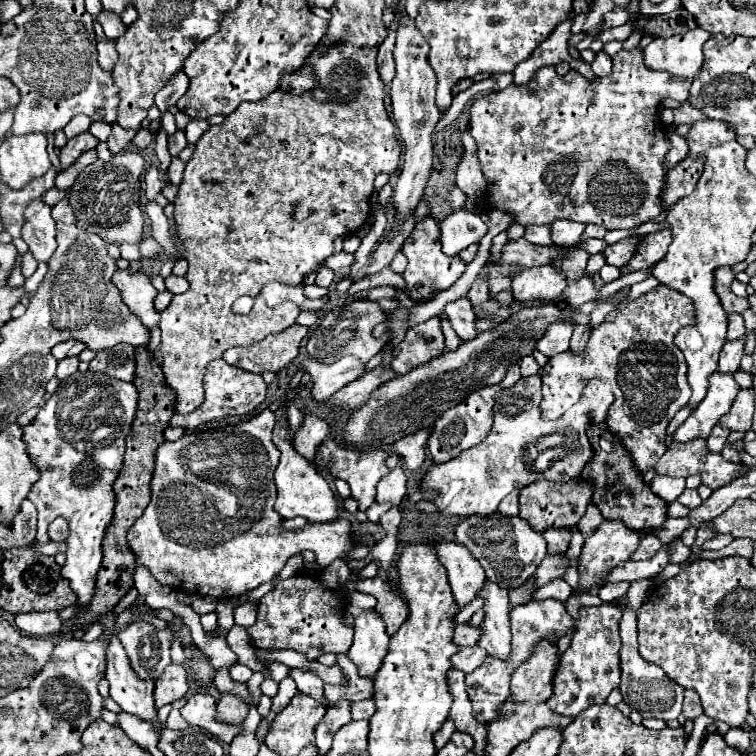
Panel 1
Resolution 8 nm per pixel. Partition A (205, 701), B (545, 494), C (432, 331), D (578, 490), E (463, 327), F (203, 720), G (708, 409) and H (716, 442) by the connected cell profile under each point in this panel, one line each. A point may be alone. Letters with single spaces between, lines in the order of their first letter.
A F
B D
C
E
G
H

